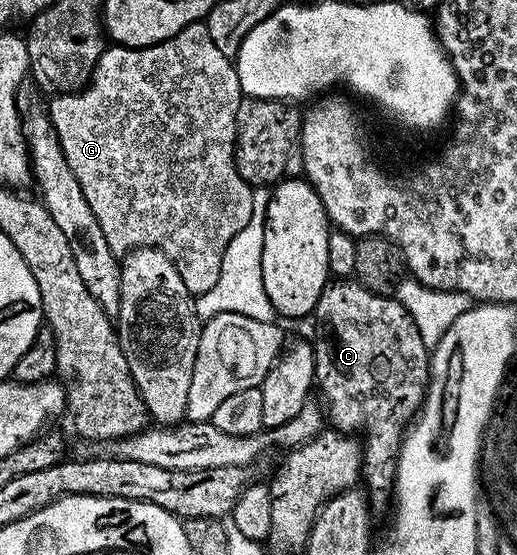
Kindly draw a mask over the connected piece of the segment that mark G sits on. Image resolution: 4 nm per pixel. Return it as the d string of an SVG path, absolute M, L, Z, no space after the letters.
M198 22L191 23L174 37L149 47L105 46L96 68L92 70L87 87L49 98L46 104L54 133L66 157L66 165L70 165L74 177L78 177L78 185L82 185L82 193L86 196L94 217L98 217L98 225L102 225L102 233L113 253L117 257L123 257L139 247L158 248L166 253L166 257L170 257L170 261L178 269L178 277L182 277L186 289L194 297L206 293L206 289L214 289L214 284L218 282L218 273L222 273L222 257L226 253L226 245L230 245L230 241L234 241L234 233L239 233L246 221L250 221L250 213L254 209L253 188L246 181L242 181L236 168L236 114L241 98L235 62L218 50L218 45L210 41L207 26Z

